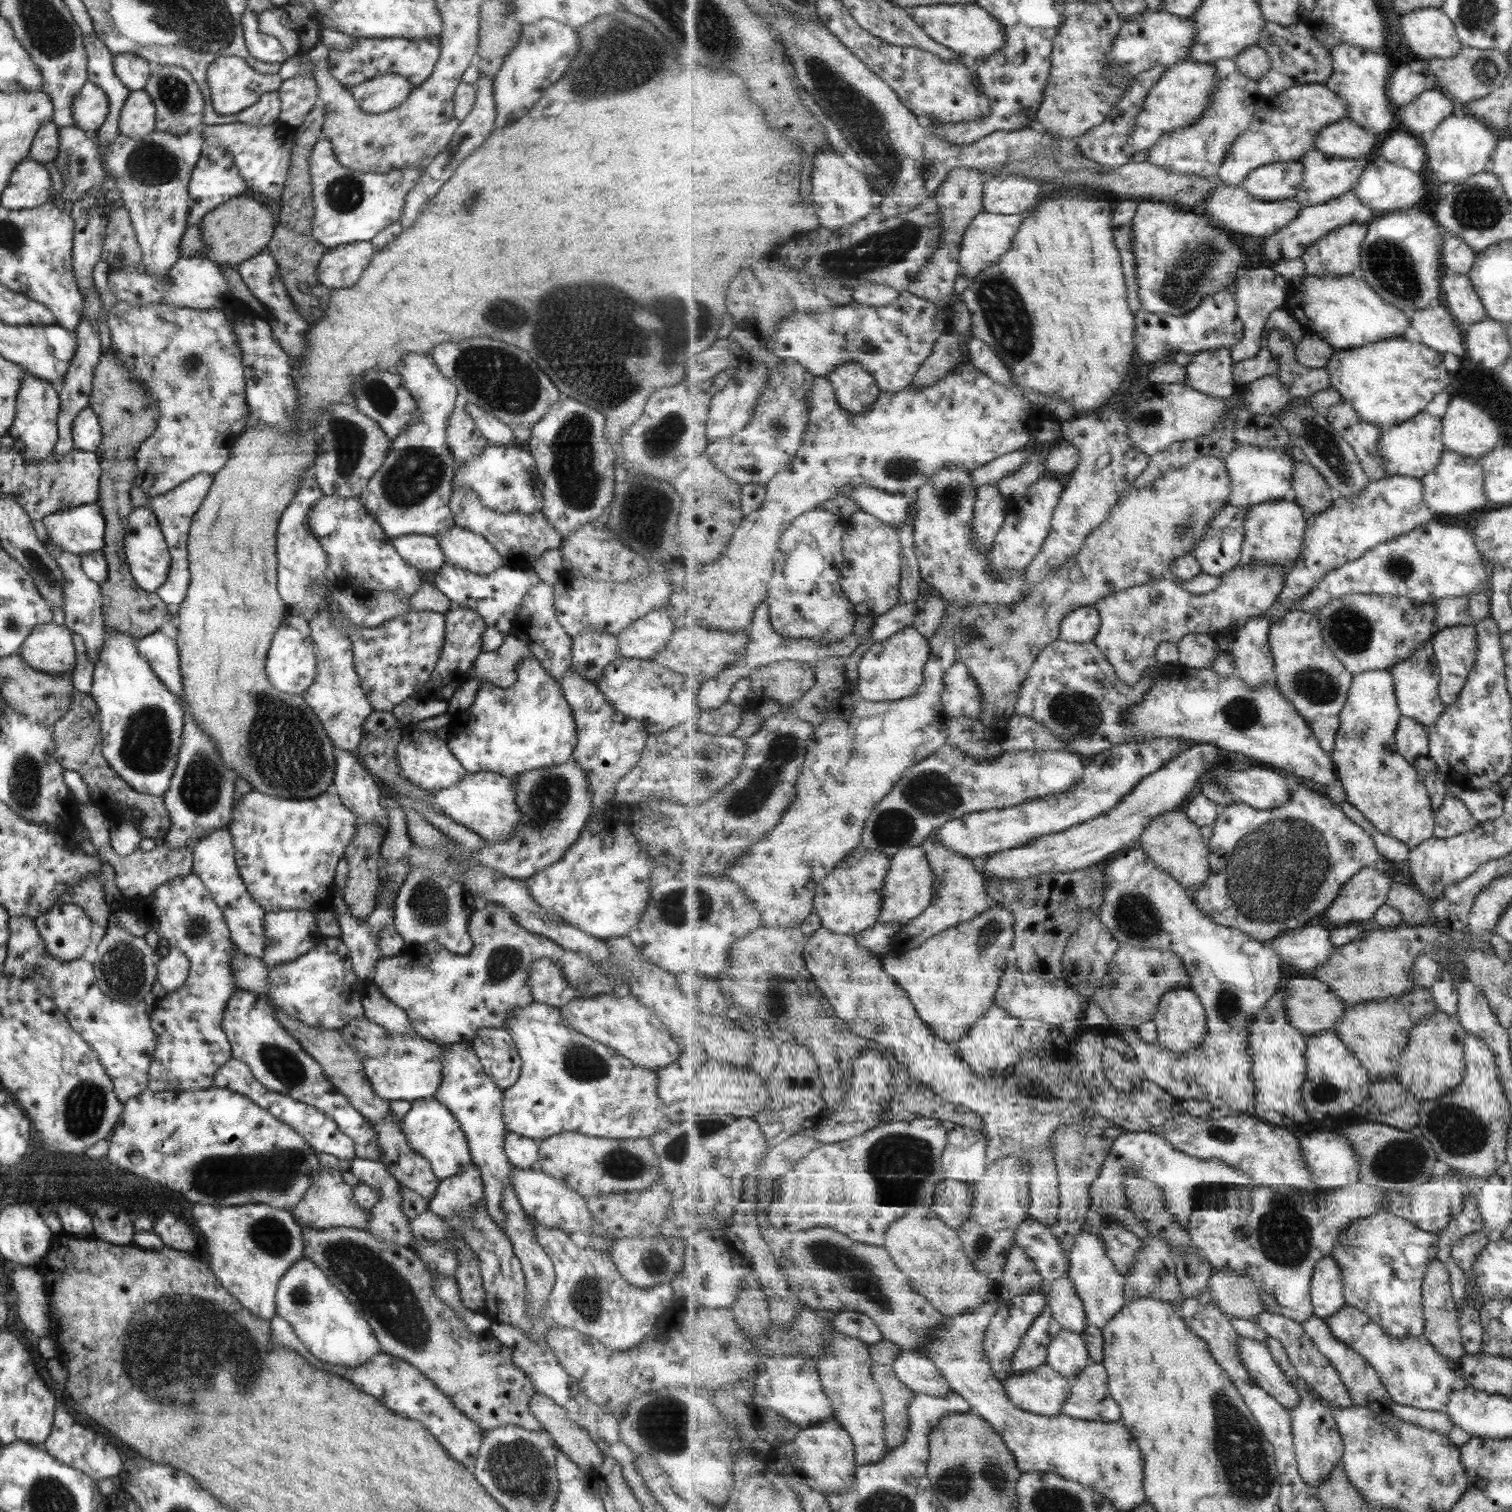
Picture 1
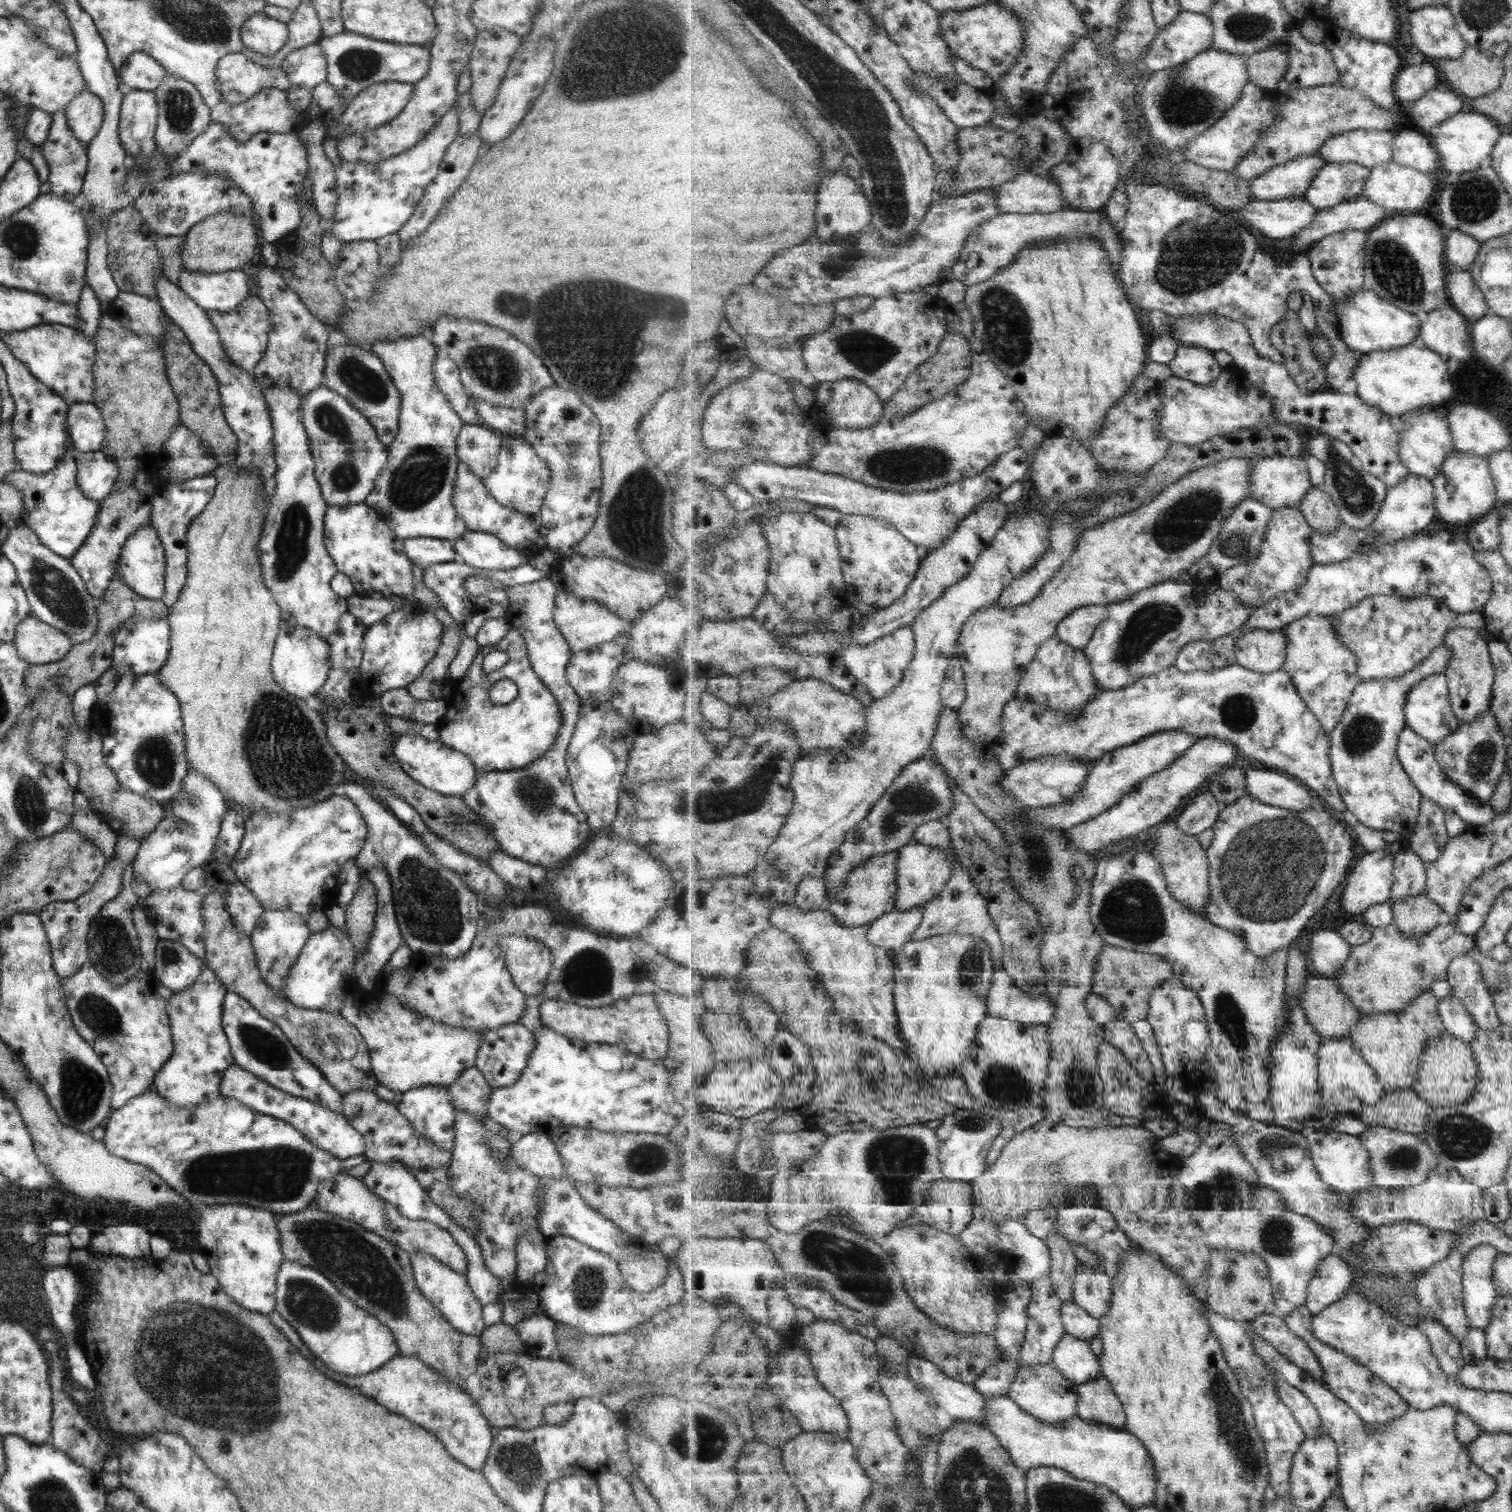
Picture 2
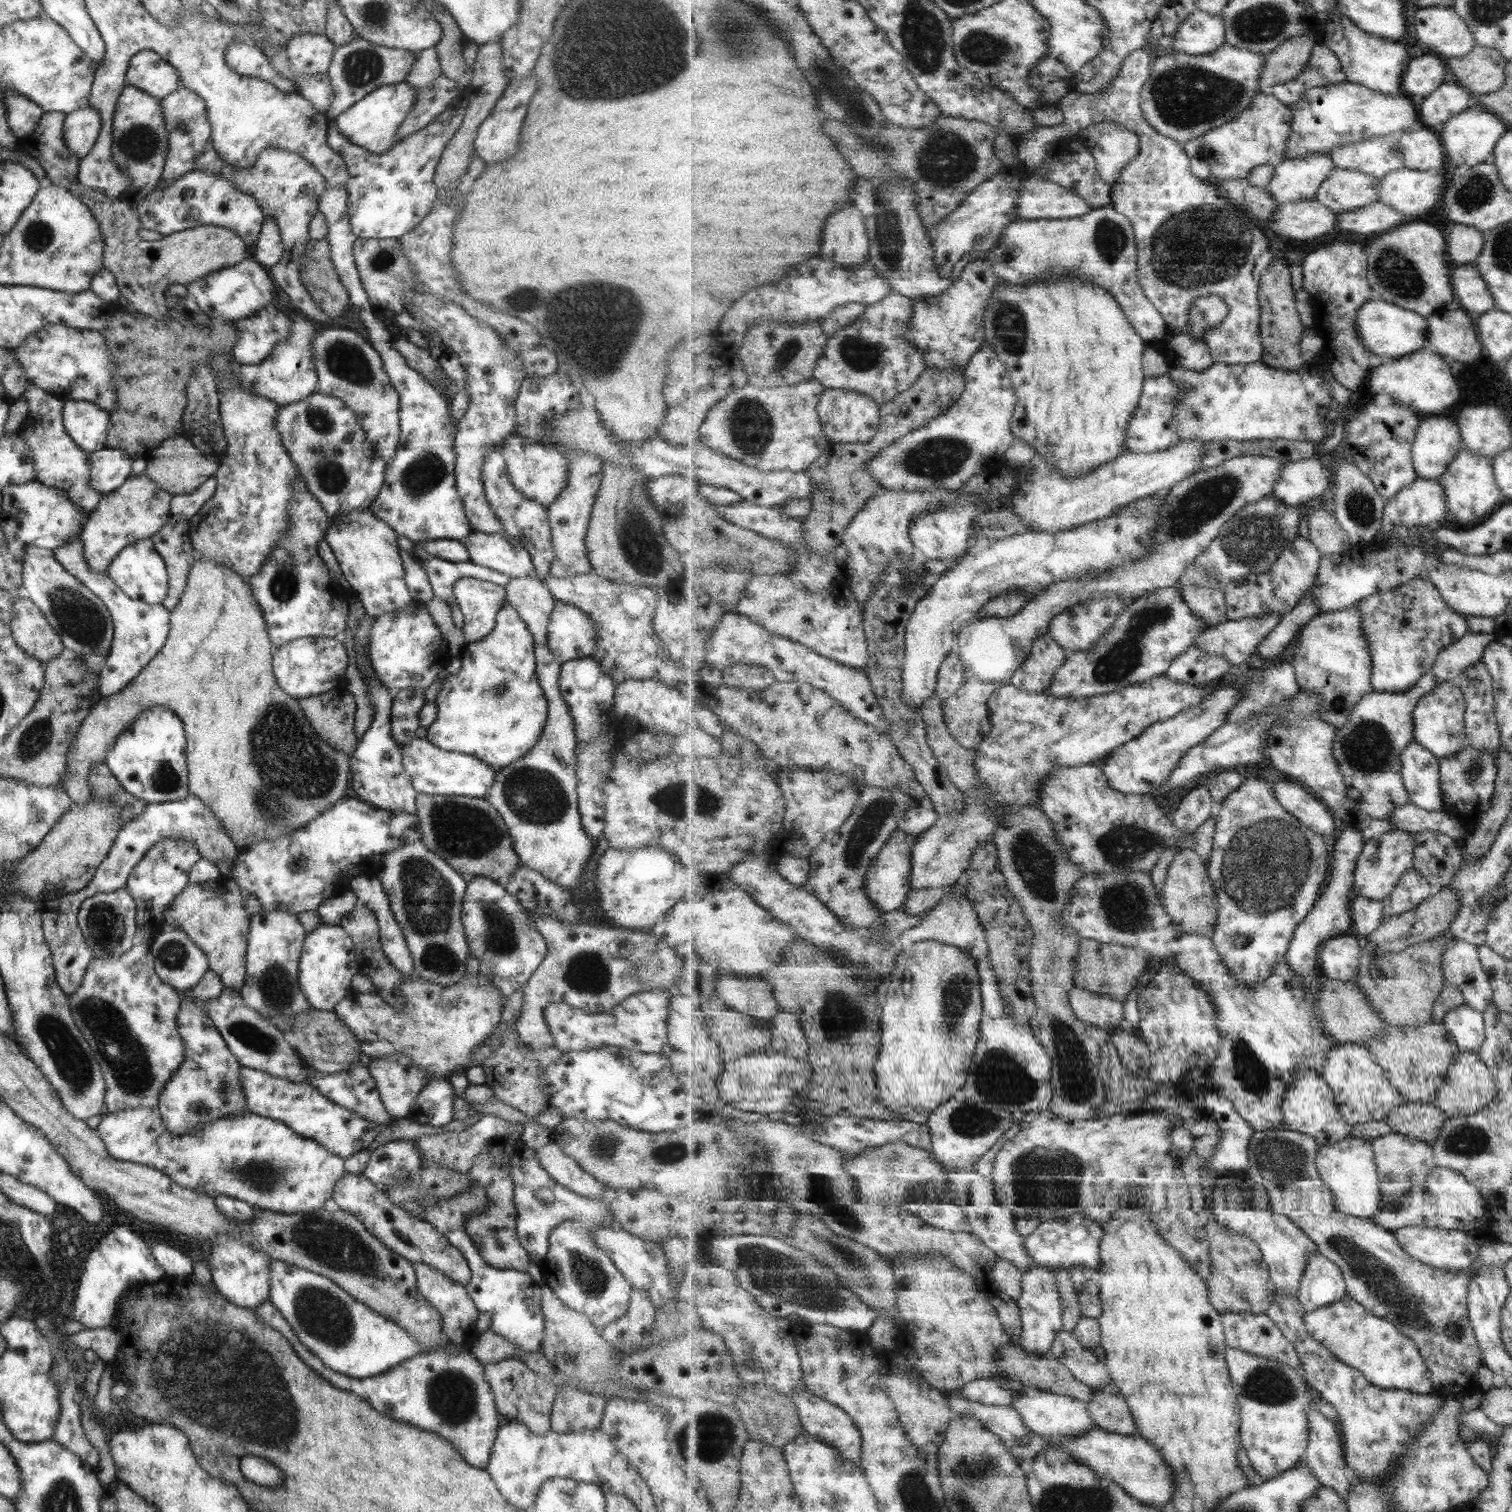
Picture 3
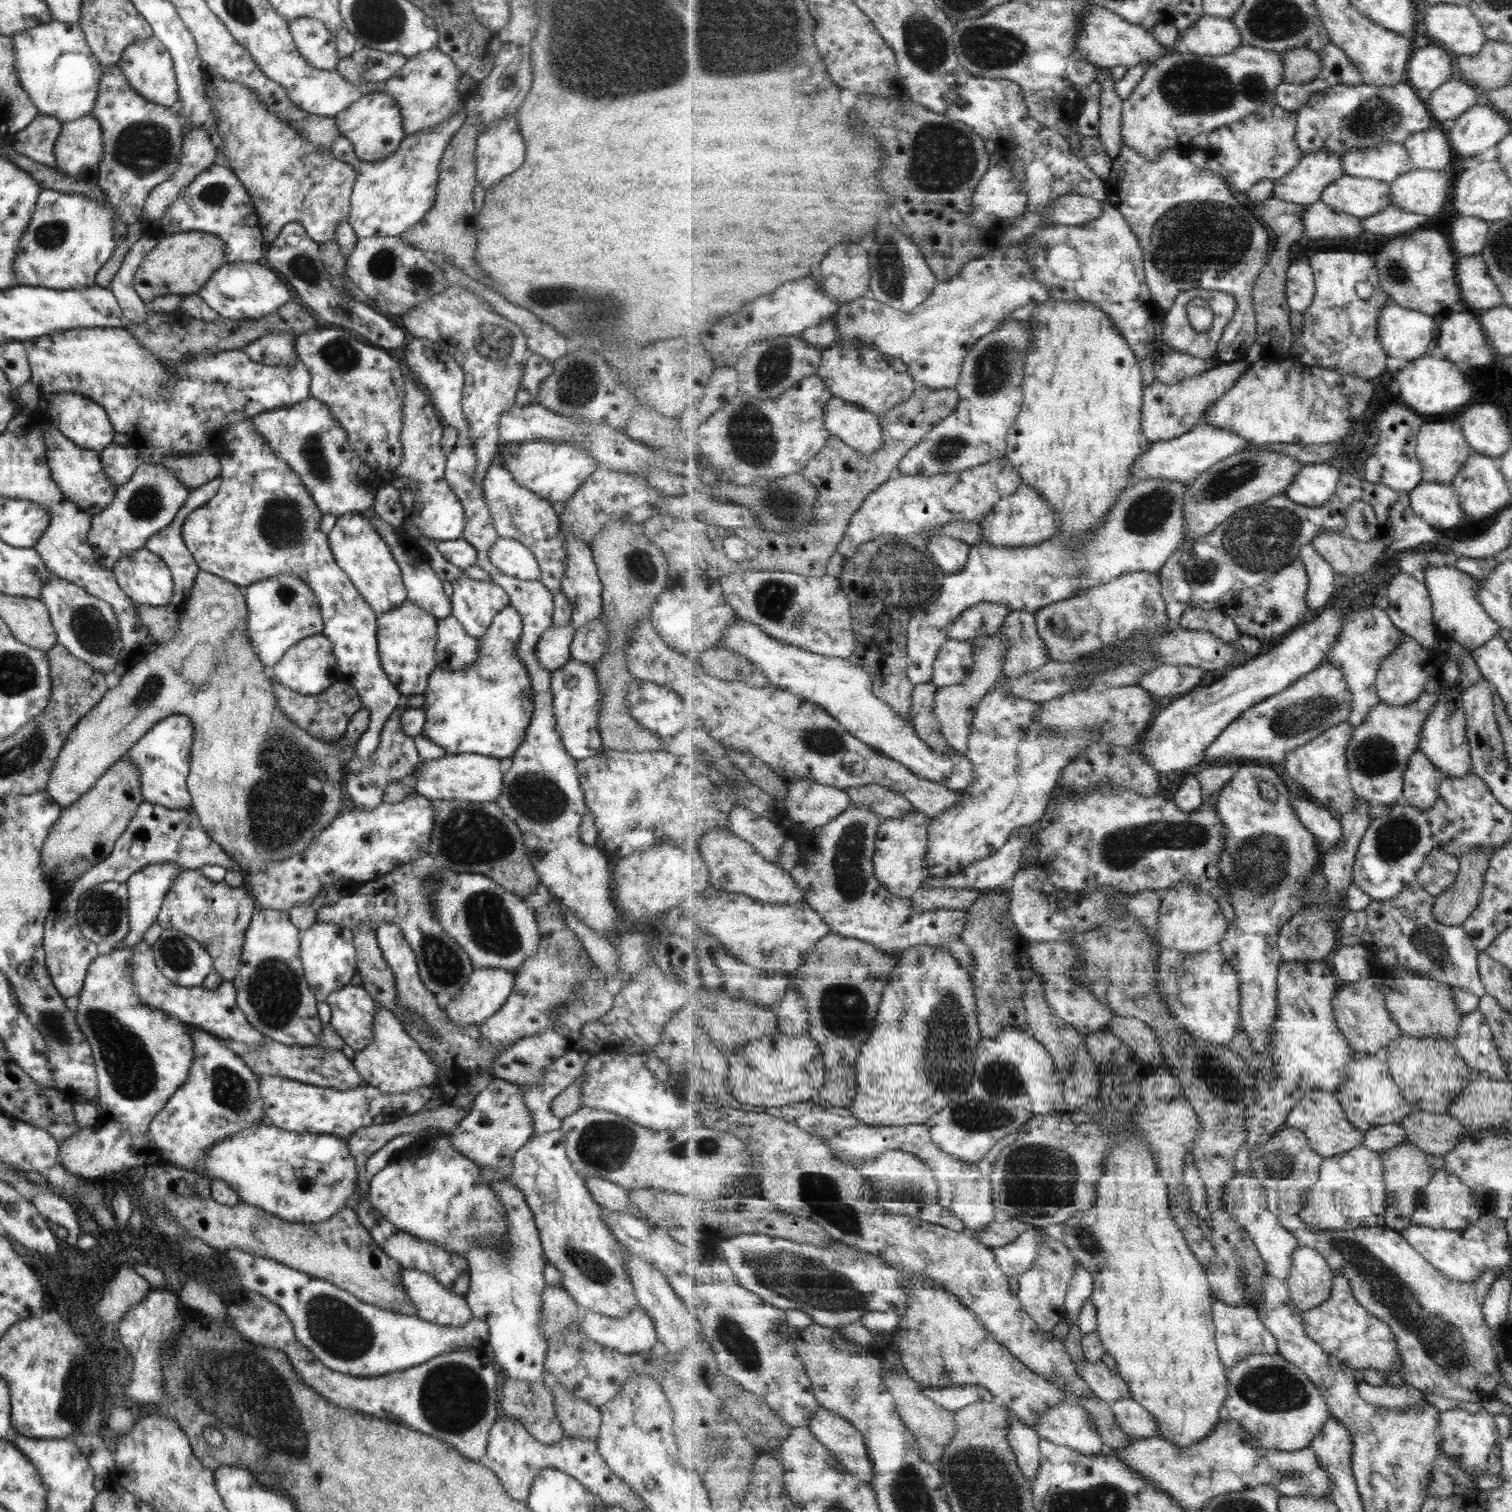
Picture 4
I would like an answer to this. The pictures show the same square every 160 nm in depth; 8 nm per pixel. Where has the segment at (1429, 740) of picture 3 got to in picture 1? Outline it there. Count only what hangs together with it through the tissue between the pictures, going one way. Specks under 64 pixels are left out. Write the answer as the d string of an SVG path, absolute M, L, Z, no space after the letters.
M1433 639L1418 648L1409 658L1393 666L1390 671L1396 682L1401 715L1419 721L1426 728L1436 726L1447 706L1440 695L1440 667L1436 659Z

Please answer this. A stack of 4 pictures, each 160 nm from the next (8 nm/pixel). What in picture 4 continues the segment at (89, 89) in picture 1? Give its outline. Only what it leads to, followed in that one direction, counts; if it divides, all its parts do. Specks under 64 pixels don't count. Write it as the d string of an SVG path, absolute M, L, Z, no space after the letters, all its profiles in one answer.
M91 114L73 119L71 122L62 123L53 145L54 169L75 180L95 184L98 164L102 155L102 146L103 141L99 123Z

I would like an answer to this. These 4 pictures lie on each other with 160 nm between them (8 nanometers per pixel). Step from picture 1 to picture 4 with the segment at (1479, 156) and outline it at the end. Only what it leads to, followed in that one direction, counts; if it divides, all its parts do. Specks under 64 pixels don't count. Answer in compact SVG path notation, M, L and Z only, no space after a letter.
M1485 105L1472 106L1455 120L1457 126L1449 132L1455 152L1473 158L1496 144L1509 132L1507 122Z

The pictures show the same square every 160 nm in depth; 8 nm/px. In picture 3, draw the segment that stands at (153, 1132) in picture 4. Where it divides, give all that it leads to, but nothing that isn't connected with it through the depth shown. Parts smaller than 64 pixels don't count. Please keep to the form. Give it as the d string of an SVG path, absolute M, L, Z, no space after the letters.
M208 970L192 989L182 992L185 999L181 1000L176 1014L176 1025L184 1046L184 1061L162 1088L157 1108L169 1134L185 1134L202 1122L246 1110L246 1100L238 1080L242 1066L206 1017L206 1010L200 1008L201 1001L217 998L223 987L219 977Z

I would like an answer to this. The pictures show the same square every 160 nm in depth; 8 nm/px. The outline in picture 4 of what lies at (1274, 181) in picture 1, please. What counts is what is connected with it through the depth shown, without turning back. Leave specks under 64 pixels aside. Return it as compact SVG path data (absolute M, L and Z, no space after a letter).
M1309 153L1287 176L1276 181L1274 197L1295 204L1313 204L1321 201L1324 190L1345 174L1344 162L1337 153Z

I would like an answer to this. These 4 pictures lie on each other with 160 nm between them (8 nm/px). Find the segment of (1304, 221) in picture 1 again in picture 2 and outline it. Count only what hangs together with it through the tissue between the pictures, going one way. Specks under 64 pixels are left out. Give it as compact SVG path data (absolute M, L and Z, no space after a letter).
M1361 195L1343 204L1320 209L1315 220L1291 238L1291 250L1308 250L1323 238L1348 230L1369 231L1389 218L1389 209Z

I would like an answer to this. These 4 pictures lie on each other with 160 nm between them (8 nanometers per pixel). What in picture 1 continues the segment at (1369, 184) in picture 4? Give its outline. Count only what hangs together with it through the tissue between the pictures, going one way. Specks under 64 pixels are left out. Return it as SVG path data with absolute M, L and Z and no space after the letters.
M1319 149L1310 150L1301 160L1304 166L1304 181L1301 183L1300 192L1295 197L1303 207L1325 204L1352 190L1353 185L1360 181L1365 172L1370 157L1359 159L1341 159L1330 157Z

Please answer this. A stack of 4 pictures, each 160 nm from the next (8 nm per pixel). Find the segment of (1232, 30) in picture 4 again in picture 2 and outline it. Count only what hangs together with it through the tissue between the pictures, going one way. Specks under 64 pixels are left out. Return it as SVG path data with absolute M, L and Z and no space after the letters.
M1182 10L1167 28L1160 29L1160 34L1157 35L1149 52L1144 56L1142 64L1147 74L1188 64L1192 58L1204 53L1213 45L1213 33L1213 21L1209 15Z

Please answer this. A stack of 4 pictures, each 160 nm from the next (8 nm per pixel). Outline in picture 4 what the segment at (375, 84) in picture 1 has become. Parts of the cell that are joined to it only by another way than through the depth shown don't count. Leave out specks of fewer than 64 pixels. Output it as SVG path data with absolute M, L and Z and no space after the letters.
M375 92L359 97L357 102L338 112L334 119L340 136L350 142L354 154L361 161L373 162L387 158L393 154L394 150L398 149L399 143L404 137L403 120L397 103L386 92Z

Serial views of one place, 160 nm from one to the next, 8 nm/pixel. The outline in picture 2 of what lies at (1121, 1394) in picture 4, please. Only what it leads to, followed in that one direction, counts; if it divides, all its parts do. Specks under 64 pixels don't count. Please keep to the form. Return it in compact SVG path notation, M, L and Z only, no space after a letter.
M1066 1333L1054 1350L1052 1364L1065 1378L1078 1385L1095 1380L1102 1373L1100 1358L1093 1354L1089 1341Z

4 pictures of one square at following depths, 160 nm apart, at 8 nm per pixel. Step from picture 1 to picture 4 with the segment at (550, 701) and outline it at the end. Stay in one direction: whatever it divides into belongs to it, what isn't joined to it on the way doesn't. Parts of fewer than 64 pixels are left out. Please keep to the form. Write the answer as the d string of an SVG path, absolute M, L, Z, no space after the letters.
M509 605L494 614L489 628L479 638L478 660L461 670L433 669L428 676L425 690L422 692L424 702L420 706L425 722L421 734L443 749L445 754L479 754L508 762L517 746L523 742L525 728L531 719L533 710L530 698L530 682L523 665L514 655L514 646L522 631L520 614Z

